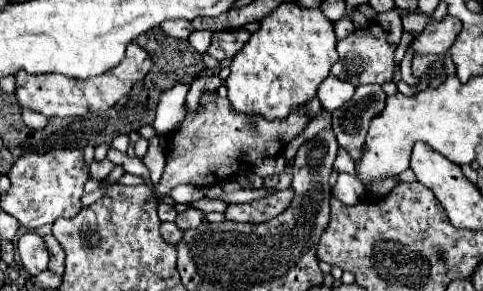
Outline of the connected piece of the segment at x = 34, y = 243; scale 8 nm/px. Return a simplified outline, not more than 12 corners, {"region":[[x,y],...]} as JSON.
{"region":[[37,233],[17,243],[21,265],[29,275],[47,269],[49,253]]}

